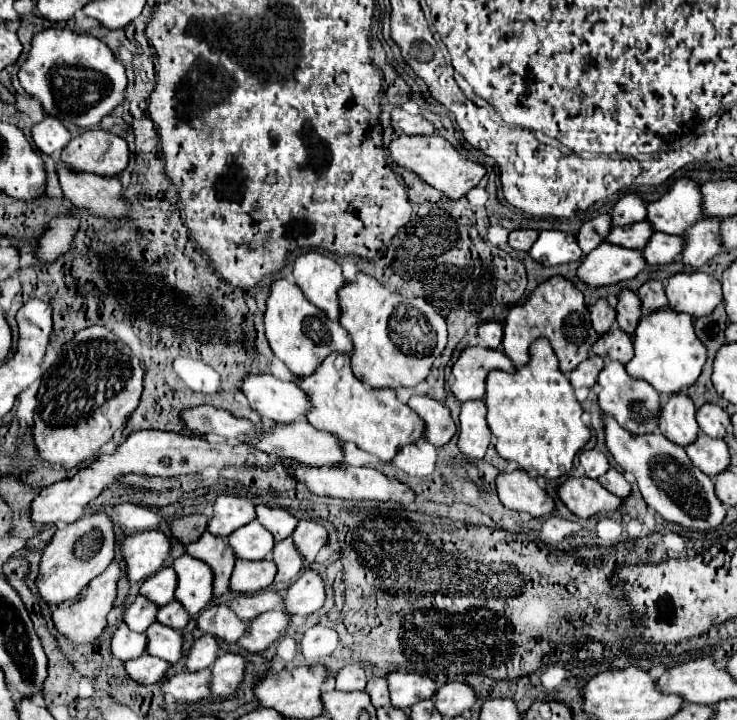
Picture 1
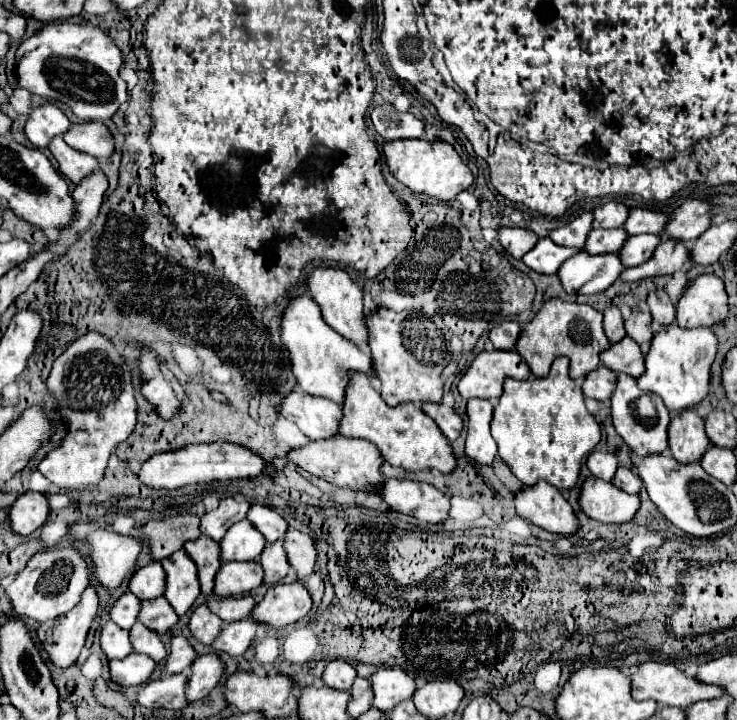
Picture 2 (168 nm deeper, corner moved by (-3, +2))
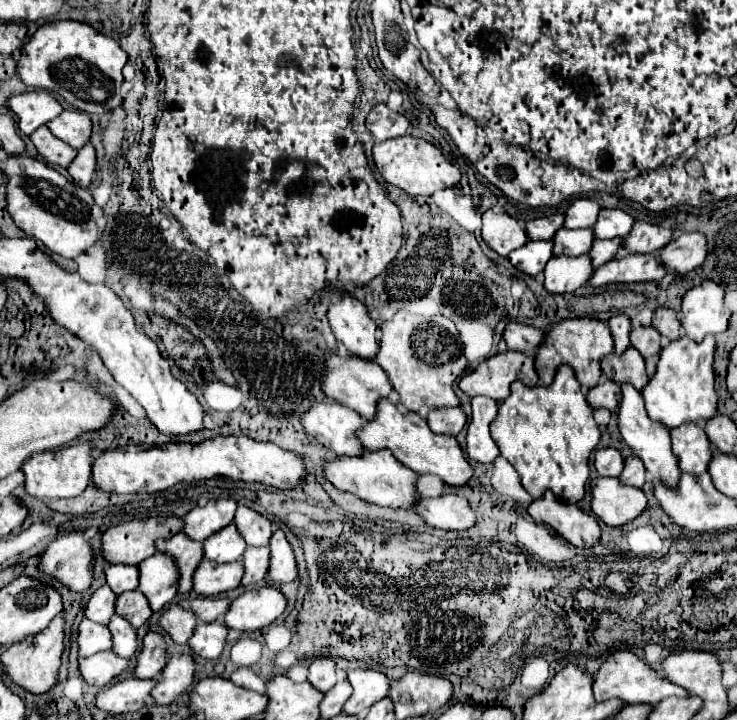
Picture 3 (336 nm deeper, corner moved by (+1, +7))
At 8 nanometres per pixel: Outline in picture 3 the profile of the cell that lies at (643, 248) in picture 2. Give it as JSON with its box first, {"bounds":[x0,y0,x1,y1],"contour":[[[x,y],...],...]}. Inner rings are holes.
{"bounds":[588,238,622,266],"contour":[[[614,238],[614,240],[596,240],[592,244],[592,250],[588,252],[590,258],[592,258],[592,266],[602,266],[606,264],[608,260],[612,260],[612,256],[616,256],[616,252],[620,250],[620,244],[622,240],[620,238]]]}

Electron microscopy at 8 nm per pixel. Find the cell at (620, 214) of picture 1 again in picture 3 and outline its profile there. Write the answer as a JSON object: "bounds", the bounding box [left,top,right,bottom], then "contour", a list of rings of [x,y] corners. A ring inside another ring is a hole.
{"bounds":[564,198,600,228],"contour":[[[578,198],[564,214],[564,228],[592,228],[600,206],[590,198]]]}

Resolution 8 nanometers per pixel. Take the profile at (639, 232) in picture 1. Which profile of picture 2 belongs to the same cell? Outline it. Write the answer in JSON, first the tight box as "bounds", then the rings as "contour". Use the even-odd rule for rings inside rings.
{"bounds":[586,229,628,253],"contour":[[[594,229],[588,235],[586,251],[588,253],[618,253],[624,241],[628,239],[628,233],[620,229]]]}

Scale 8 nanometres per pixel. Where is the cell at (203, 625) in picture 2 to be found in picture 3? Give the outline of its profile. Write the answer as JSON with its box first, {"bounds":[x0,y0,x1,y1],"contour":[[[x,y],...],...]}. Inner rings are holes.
{"bounds":[160,602,196,644],"contour":[[[172,602],[162,614],[160,614],[160,626],[162,630],[176,642],[186,644],[196,628],[196,616],[184,608],[180,608],[176,602]]]}

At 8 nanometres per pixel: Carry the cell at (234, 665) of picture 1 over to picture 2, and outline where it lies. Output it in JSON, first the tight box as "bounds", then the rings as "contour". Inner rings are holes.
{"bounds":[186,655,226,701],"contour":[[[202,655],[192,663],[192,675],[188,681],[186,697],[188,701],[204,699],[214,687],[222,683],[226,675],[226,663],[220,659],[220,655]]]}

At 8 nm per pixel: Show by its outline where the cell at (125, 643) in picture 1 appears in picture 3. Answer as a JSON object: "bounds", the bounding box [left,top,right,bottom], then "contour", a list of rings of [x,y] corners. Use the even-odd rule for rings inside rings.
{"bounds":[78,618,112,656],"contour":[[[82,618],[78,626],[78,656],[92,656],[102,650],[112,648],[112,638],[110,632],[104,624],[88,622],[88,618]]]}

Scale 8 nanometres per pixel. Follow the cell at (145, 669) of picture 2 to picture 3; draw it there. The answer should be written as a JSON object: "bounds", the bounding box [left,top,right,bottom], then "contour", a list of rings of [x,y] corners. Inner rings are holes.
{"bounds":[78,650,128,688],"contour":[[[110,650],[94,654],[90,658],[78,658],[78,668],[82,678],[94,688],[102,688],[104,684],[110,684],[126,670],[126,666],[128,660],[116,656]]]}

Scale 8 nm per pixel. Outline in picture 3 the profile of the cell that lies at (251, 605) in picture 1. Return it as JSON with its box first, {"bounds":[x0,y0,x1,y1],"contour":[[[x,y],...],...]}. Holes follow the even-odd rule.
{"bounds":[178,596,230,622],"contour":[[[196,596],[192,600],[180,600],[178,606],[182,606],[184,610],[192,610],[198,620],[202,622],[214,622],[214,620],[222,620],[230,600],[228,598],[204,598],[204,596]]]}

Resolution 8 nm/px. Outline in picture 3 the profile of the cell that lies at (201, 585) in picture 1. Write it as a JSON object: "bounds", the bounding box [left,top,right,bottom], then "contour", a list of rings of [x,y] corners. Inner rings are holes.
{"bounds":[138,554,178,612],"contour":[[[154,554],[138,564],[138,590],[148,598],[154,612],[160,612],[176,596],[178,568],[166,554]]]}

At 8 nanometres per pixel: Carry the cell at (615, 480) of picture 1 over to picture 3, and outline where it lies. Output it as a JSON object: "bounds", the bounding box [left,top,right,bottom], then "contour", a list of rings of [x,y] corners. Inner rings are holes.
{"bounds":[620,456,646,488],"contour":[[[628,456],[626,458],[620,482],[628,484],[628,486],[638,486],[638,488],[644,486],[644,482],[646,482],[646,470],[644,470],[644,464],[640,462],[640,458],[636,458],[636,456]]]}

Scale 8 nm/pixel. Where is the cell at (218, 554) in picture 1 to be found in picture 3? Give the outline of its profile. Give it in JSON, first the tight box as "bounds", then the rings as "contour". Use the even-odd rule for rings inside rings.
{"bounds":[156,532,202,594],"contour":[[[178,532],[168,540],[158,540],[156,552],[168,554],[176,562],[176,566],[180,570],[178,594],[188,594],[192,590],[192,574],[202,560],[202,544],[190,542],[190,538],[186,538],[182,532]]]}

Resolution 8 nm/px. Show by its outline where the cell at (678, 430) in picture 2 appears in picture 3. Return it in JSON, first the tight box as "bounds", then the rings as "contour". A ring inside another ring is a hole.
{"bounds":[672,424,714,474],"contour":[[[684,424],[672,434],[672,452],[678,460],[678,466],[686,474],[704,474],[708,472],[708,462],[714,452],[706,432],[698,424]]]}

